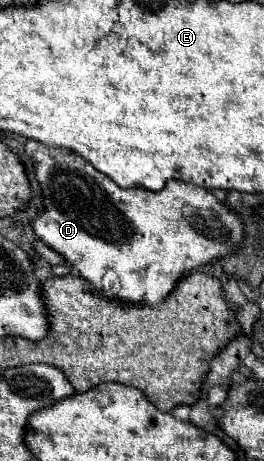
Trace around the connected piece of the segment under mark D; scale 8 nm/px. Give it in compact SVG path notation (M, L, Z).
M29 140L25 144L25 154L33 162L43 198L43 210L31 220L31 230L107 298L133 304L157 304L175 288L181 274L237 250L243 242L243 226L237 214L225 208L205 188L181 180L169 180L159 192L119 188L107 176L93 170L87 160L65 148L45 148Z

